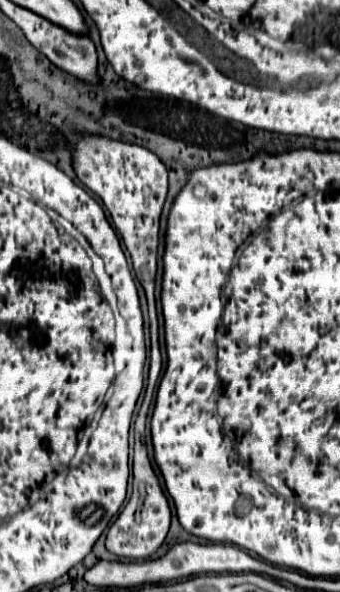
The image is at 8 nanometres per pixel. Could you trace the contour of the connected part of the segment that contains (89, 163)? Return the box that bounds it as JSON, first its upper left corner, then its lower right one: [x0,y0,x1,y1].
[73,138,167,434]

